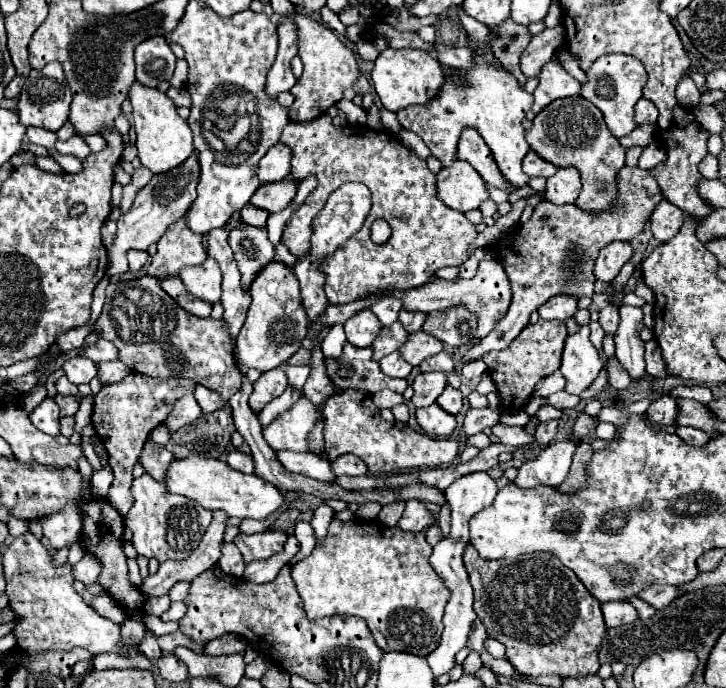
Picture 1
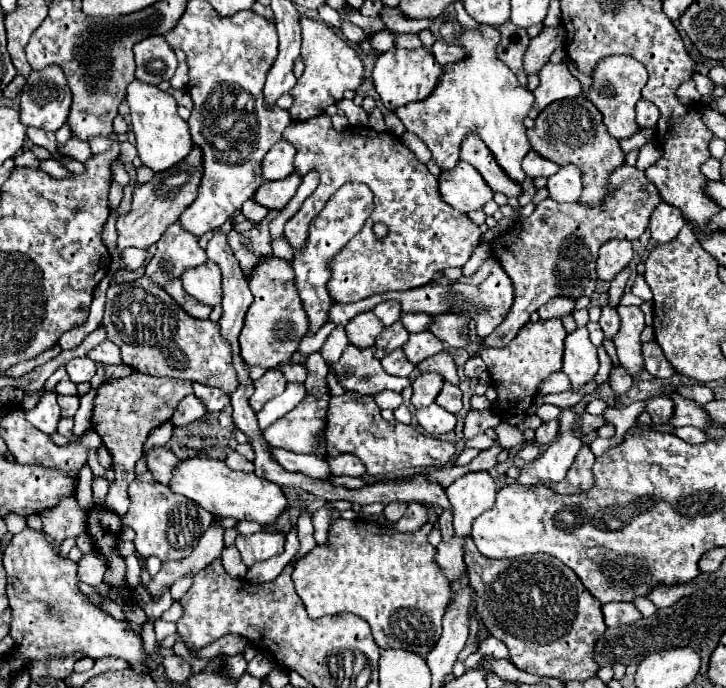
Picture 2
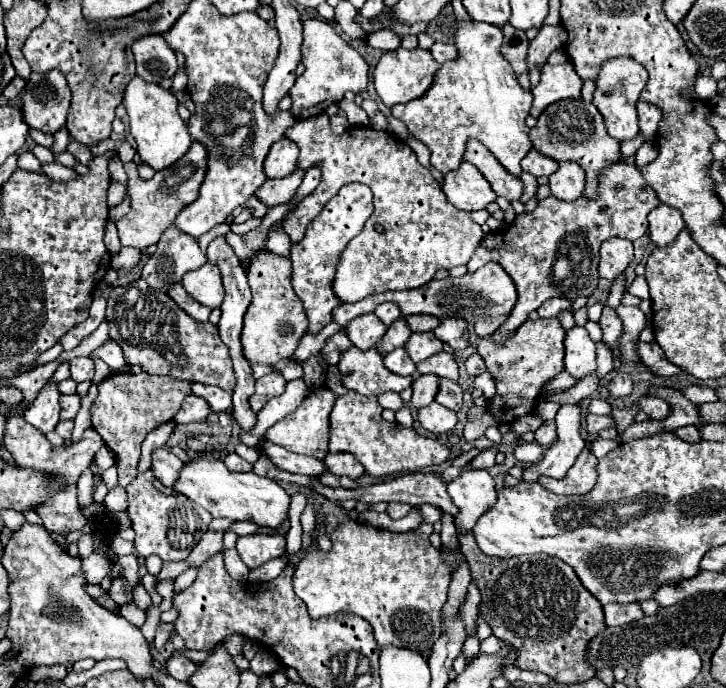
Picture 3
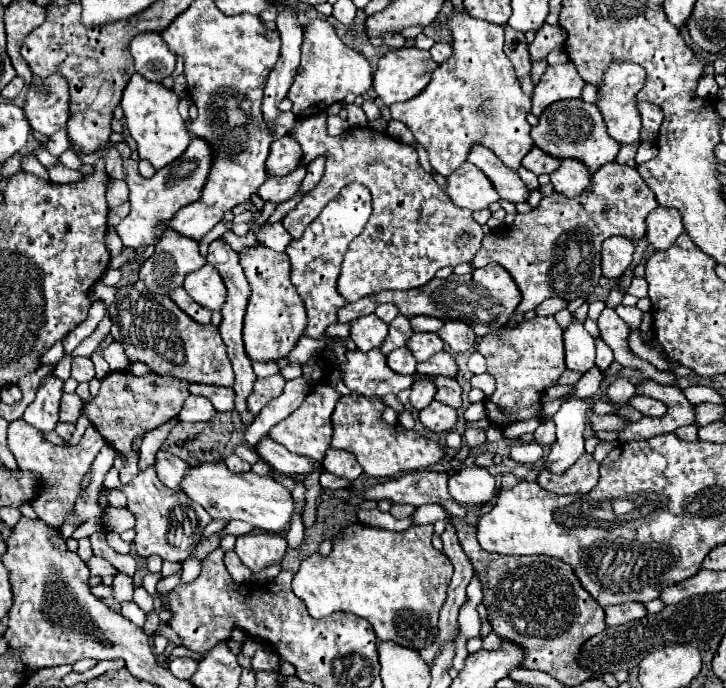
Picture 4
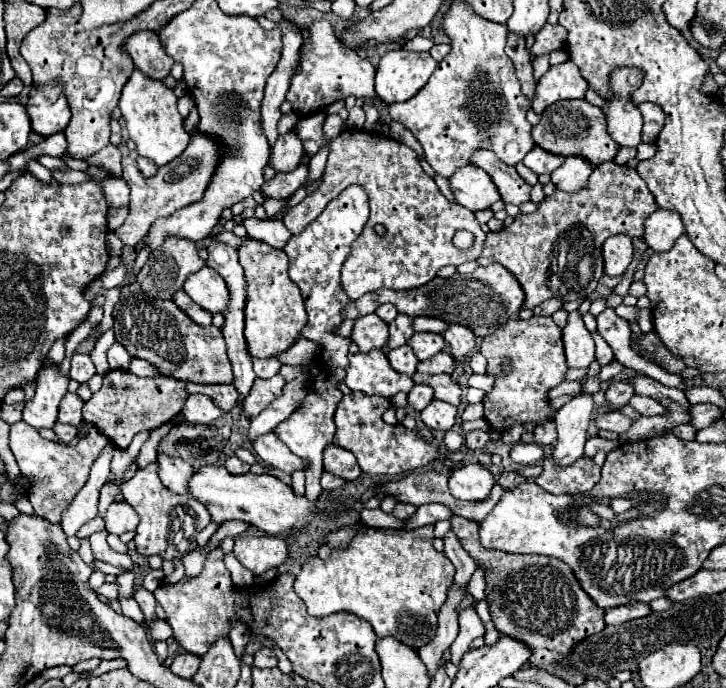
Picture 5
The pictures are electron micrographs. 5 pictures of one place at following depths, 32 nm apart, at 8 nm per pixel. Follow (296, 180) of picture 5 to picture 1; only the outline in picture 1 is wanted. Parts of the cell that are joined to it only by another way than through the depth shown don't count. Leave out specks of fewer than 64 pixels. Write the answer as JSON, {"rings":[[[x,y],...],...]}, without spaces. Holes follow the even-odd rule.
{"rings":[[[280,180],[280,182],[272,182],[272,184],[262,184],[256,190],[256,194],[252,196],[250,204],[254,204],[256,208],[264,208],[268,212],[280,212],[290,204],[296,190],[298,190],[298,182],[294,182],[294,180]]]}

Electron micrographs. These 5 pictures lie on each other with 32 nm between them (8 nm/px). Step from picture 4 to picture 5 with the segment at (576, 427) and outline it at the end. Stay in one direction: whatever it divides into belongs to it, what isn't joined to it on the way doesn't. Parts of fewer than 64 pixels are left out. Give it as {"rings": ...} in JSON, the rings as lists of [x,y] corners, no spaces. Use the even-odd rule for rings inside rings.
{"rings":[[[578,394],[558,410],[554,418],[558,442],[554,446],[552,456],[560,466],[568,466],[584,454],[586,430],[592,422],[594,412],[596,412],[594,394]]]}

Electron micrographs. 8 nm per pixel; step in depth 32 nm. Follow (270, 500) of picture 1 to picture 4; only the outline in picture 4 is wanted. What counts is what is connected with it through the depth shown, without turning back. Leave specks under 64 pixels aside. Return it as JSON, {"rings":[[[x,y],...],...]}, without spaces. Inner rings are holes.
{"rings":[[[222,462],[216,464],[200,464],[196,468],[190,468],[182,490],[200,506],[208,510],[208,514],[214,520],[244,520],[250,522],[254,528],[282,534],[286,528],[290,528],[294,514],[304,516],[304,508],[298,510],[298,504],[292,498],[292,492],[282,486],[272,476],[258,476],[254,472],[246,474],[232,474]]]}

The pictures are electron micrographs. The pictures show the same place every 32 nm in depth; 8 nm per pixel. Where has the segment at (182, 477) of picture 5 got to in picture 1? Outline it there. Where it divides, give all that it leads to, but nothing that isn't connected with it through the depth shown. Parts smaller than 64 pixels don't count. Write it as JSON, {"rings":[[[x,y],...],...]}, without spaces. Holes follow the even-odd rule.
{"rings":[[[146,444],[142,454],[140,454],[140,462],[144,466],[144,470],[156,478],[156,482],[166,482],[166,470],[170,468],[170,464],[176,458],[172,456],[172,452],[168,452],[164,446],[158,444]]]}

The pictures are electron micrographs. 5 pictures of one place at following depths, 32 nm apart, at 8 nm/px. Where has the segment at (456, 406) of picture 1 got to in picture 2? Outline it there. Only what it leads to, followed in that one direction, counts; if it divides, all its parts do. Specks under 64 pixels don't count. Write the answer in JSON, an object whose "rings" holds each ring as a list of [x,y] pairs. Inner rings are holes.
{"rings":[[[444,382],[444,386],[442,386],[436,402],[442,408],[446,408],[448,412],[454,412],[456,414],[462,408],[462,390],[458,386],[450,384],[450,382]]]}

